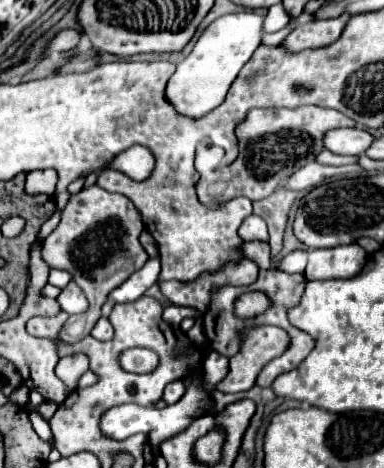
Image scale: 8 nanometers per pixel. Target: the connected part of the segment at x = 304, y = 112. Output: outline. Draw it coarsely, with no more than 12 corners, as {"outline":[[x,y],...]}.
{"outline":[[251,108],[239,156],[219,166],[199,146],[197,196],[207,206],[267,198],[323,150],[345,114]]}

